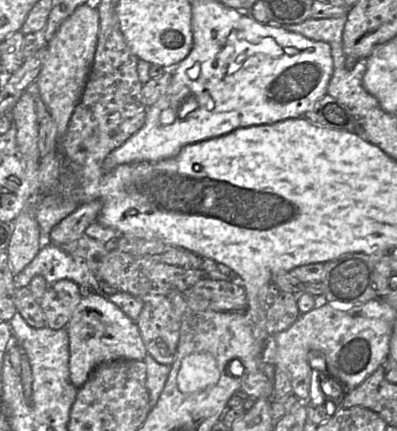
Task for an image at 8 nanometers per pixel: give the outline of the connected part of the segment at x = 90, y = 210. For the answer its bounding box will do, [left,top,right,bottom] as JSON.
[49,200,101,247]

